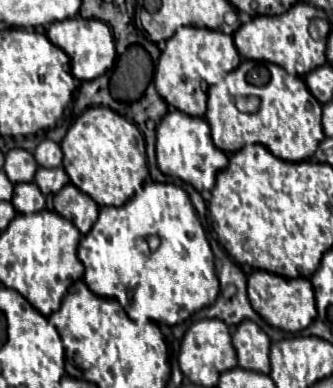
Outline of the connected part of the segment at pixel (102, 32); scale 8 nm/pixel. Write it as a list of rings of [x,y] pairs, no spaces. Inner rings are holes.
[[[80,16],[68,18],[68,20],[62,20],[62,22],[50,24],[46,36],[50,38],[52,44],[56,44],[58,48],[62,48],[68,54],[72,74],[78,80],[94,80],[100,74],[104,74],[106,70],[110,70],[112,64],[114,64],[114,58],[116,58],[114,36],[112,36],[110,26],[102,20],[84,20]]]

